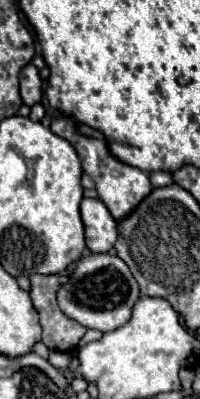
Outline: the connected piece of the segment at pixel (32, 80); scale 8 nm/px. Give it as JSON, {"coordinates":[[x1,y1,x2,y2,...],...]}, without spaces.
{"coordinates":[[26,64,20,70,20,98,26,106,34,106,42,98,42,80,34,64]]}

